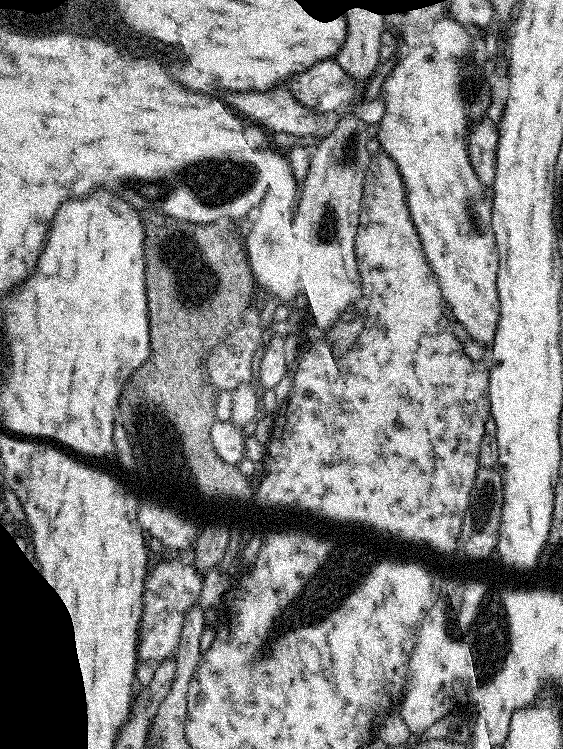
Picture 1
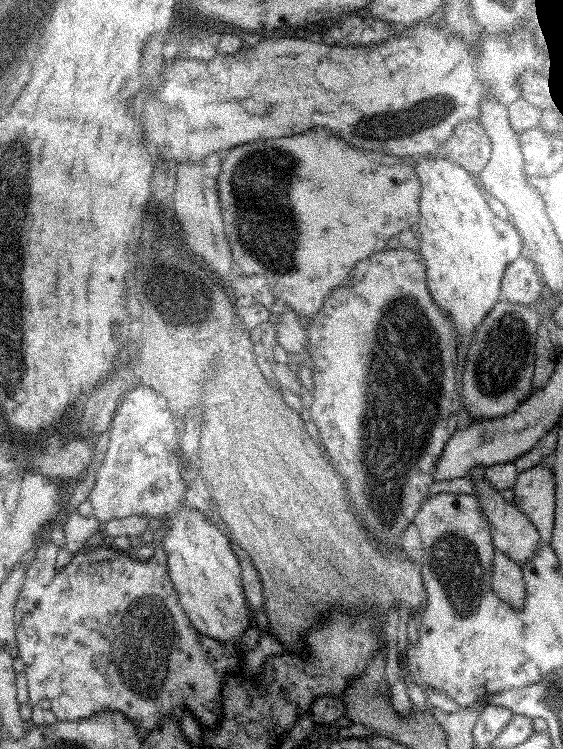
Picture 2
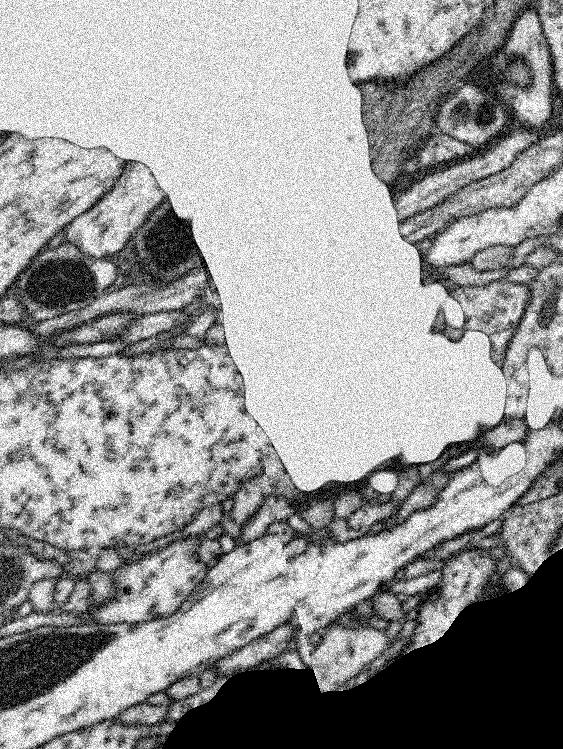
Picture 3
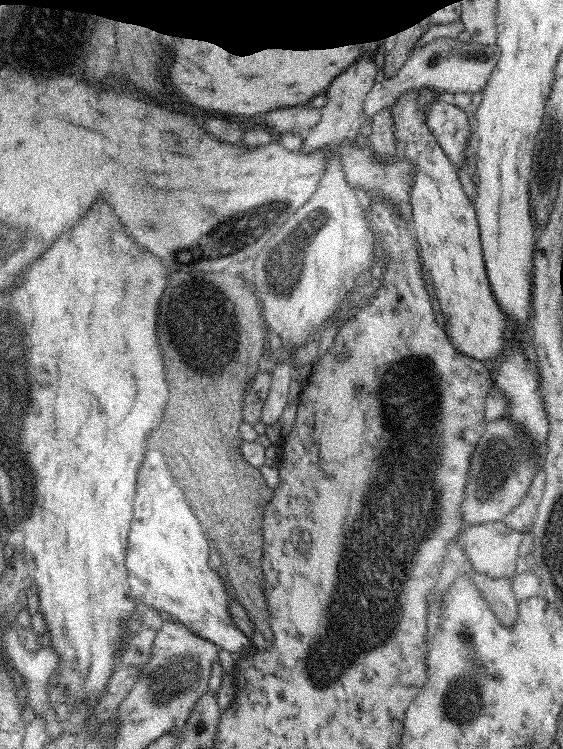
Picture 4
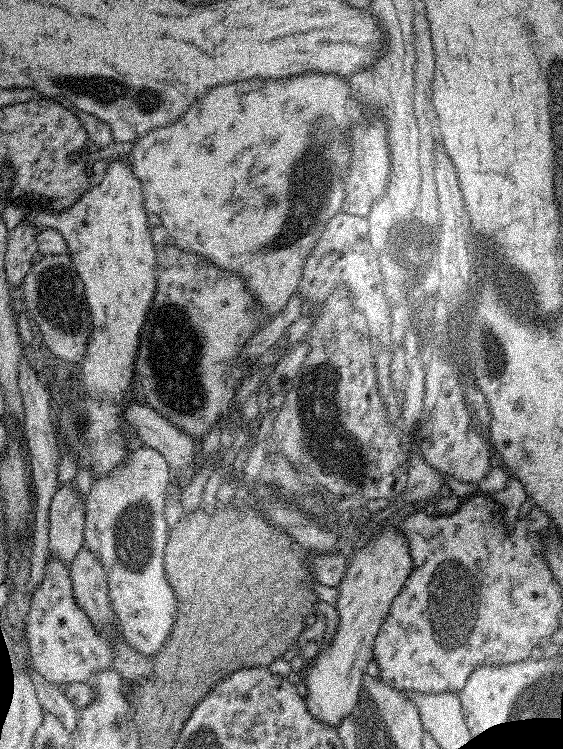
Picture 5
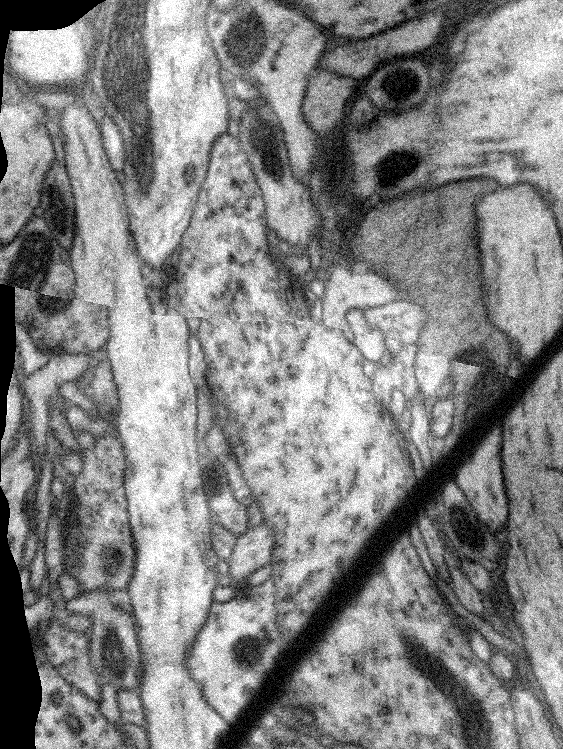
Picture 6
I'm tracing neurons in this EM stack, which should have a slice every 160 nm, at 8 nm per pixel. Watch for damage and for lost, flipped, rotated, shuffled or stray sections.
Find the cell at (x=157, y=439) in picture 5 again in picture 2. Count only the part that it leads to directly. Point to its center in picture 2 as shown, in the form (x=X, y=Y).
(x=480, y=444)

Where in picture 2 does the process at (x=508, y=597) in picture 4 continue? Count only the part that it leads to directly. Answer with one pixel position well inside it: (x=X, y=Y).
(x=508, y=585)

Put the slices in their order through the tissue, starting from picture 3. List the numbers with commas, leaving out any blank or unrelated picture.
3, 6, 1, 4, 2, 5

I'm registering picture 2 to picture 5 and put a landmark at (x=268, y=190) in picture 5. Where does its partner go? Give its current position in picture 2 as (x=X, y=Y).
(x=314, y=224)

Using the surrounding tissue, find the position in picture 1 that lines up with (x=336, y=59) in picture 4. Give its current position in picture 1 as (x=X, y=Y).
(x=342, y=44)

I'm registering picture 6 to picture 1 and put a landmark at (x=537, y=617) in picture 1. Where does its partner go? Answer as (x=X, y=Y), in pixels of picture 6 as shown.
(x=188, y=649)

